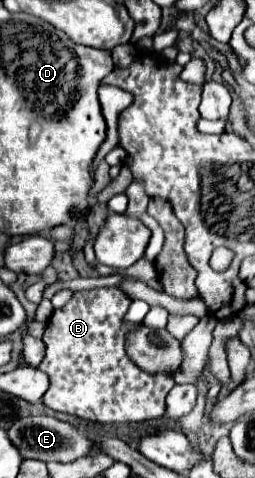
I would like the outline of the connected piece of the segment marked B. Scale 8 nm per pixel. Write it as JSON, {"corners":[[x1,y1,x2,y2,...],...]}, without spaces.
{"corners":[[95,288,75,292,73,298,49,318,47,330,43,334,45,342,45,358,41,362,41,370,49,374,51,386,43,396,43,402,57,412,73,414,93,422,141,422,151,418,161,418,165,414,165,396,175,386,173,374,159,372,147,374,139,370,125,352,125,336,137,328,137,324,127,322,125,314,129,310,131,298,119,288]]}

